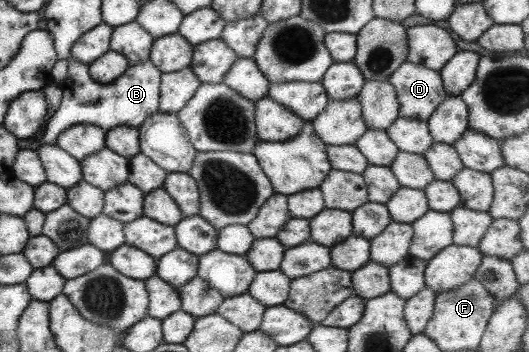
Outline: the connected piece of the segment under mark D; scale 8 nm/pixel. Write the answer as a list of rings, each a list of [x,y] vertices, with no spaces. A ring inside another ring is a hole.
[[[402,62],[388,77],[398,100],[398,118],[426,121],[448,95],[437,71],[423,65]]]

